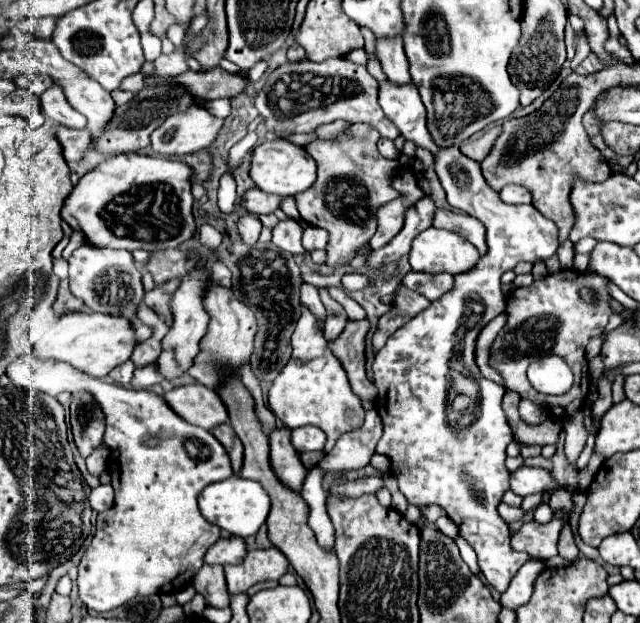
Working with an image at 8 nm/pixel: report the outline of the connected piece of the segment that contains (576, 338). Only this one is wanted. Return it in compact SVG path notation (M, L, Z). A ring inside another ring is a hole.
M561 270L557 274L549 274L543 280L535 280L531 286L515 288L507 296L507 324L495 338L491 346L489 366L497 370L503 378L503 386L507 390L517 392L521 398L527 398L549 412L553 418L567 418L575 414L579 408L585 406L587 394L591 390L591 380L587 372L587 358L585 358L585 346L593 336L603 334L613 308L611 308L611 294L609 294L609 278L599 274L579 274L575 270ZM589 286L597 290L599 304L585 304L579 298L579 288ZM547 354L559 354L567 366L571 368L575 382L569 392L553 398L539 394L531 388L525 372L529 364L537 358L543 358Z

